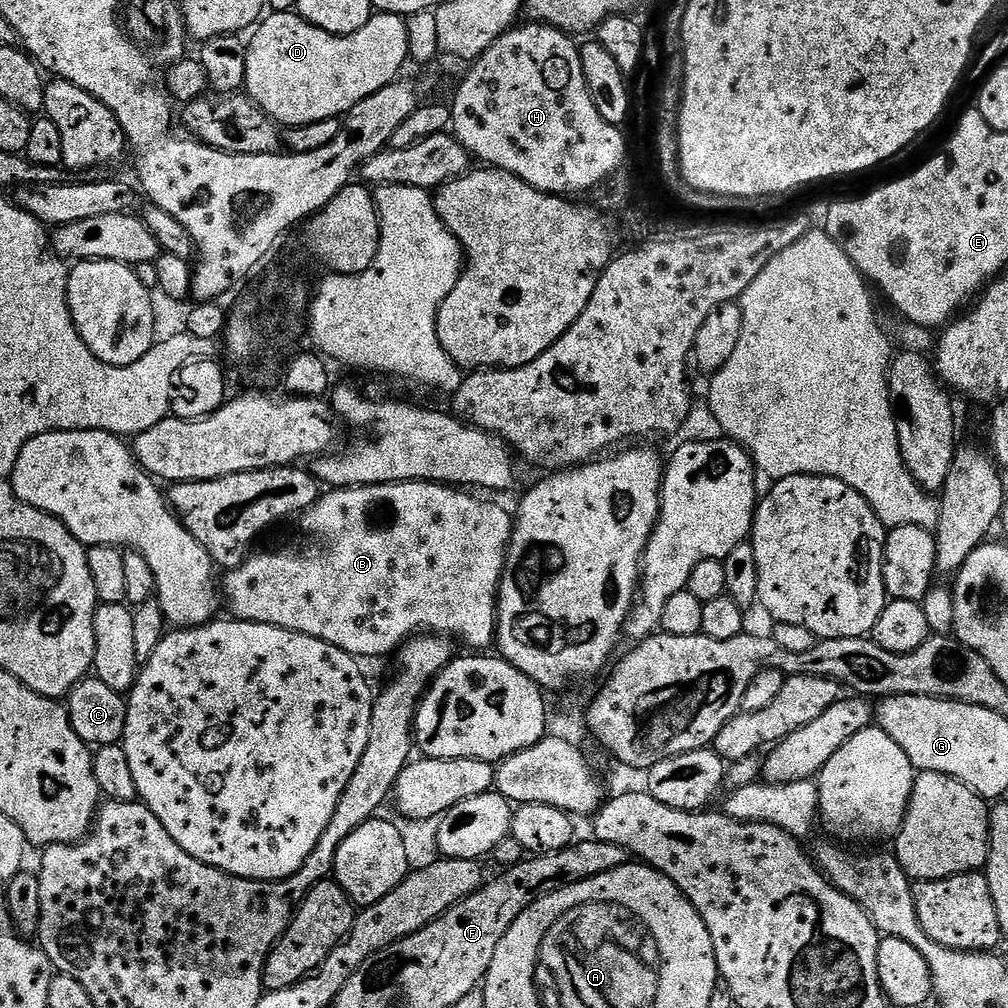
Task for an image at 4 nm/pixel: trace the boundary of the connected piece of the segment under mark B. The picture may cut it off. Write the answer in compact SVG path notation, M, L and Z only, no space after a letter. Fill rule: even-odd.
M404 480L401 484L366 484L358 488L333 488L325 491L320 499L303 513L299 521L300 528L312 539L312 545L305 552L292 552L289 556L279 556L268 552L265 556L253 555L251 558L231 569L222 580L222 596L228 599L228 608L238 620L249 620L255 624L269 624L322 642L338 646L338 650L351 656L384 656L395 653L405 640L413 639L417 634L435 634L453 641L461 640L469 644L472 650L488 650L493 647L496 638L496 598L500 595L500 579L504 577L504 563L508 557L508 544L512 540L514 516L500 504L491 504L488 500L479 500L471 491L456 486L433 484L430 480ZM384 507L388 512L396 512L389 524L376 524L376 508Z

